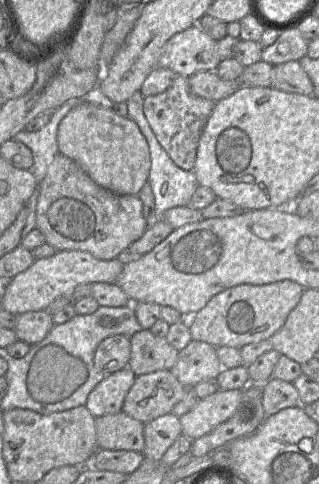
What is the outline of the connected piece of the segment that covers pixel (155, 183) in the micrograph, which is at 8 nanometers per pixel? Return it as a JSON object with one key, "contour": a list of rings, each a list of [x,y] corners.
{"contour":[[[140,91],[133,93],[133,95],[126,101],[128,108],[127,116],[137,123],[140,131],[148,142],[151,157],[148,182],[151,185],[155,197],[156,214],[158,218],[163,218],[164,213],[168,209],[178,206],[187,206],[199,183],[193,170],[184,170],[178,167],[160,145],[144,115],[143,100],[144,97]]]}

